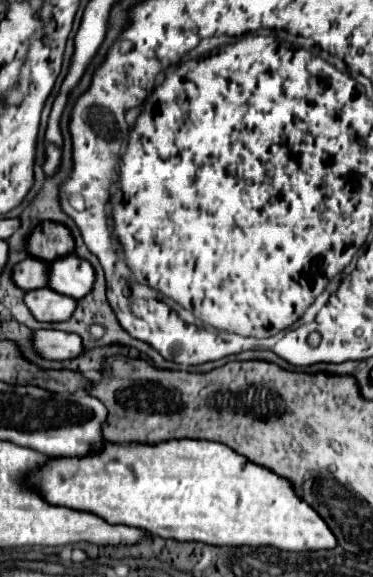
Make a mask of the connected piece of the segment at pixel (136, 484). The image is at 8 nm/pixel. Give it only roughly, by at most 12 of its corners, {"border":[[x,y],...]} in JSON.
{"border":[[107,442],[49,504],[211,546],[337,546],[291,480],[221,442]]}

